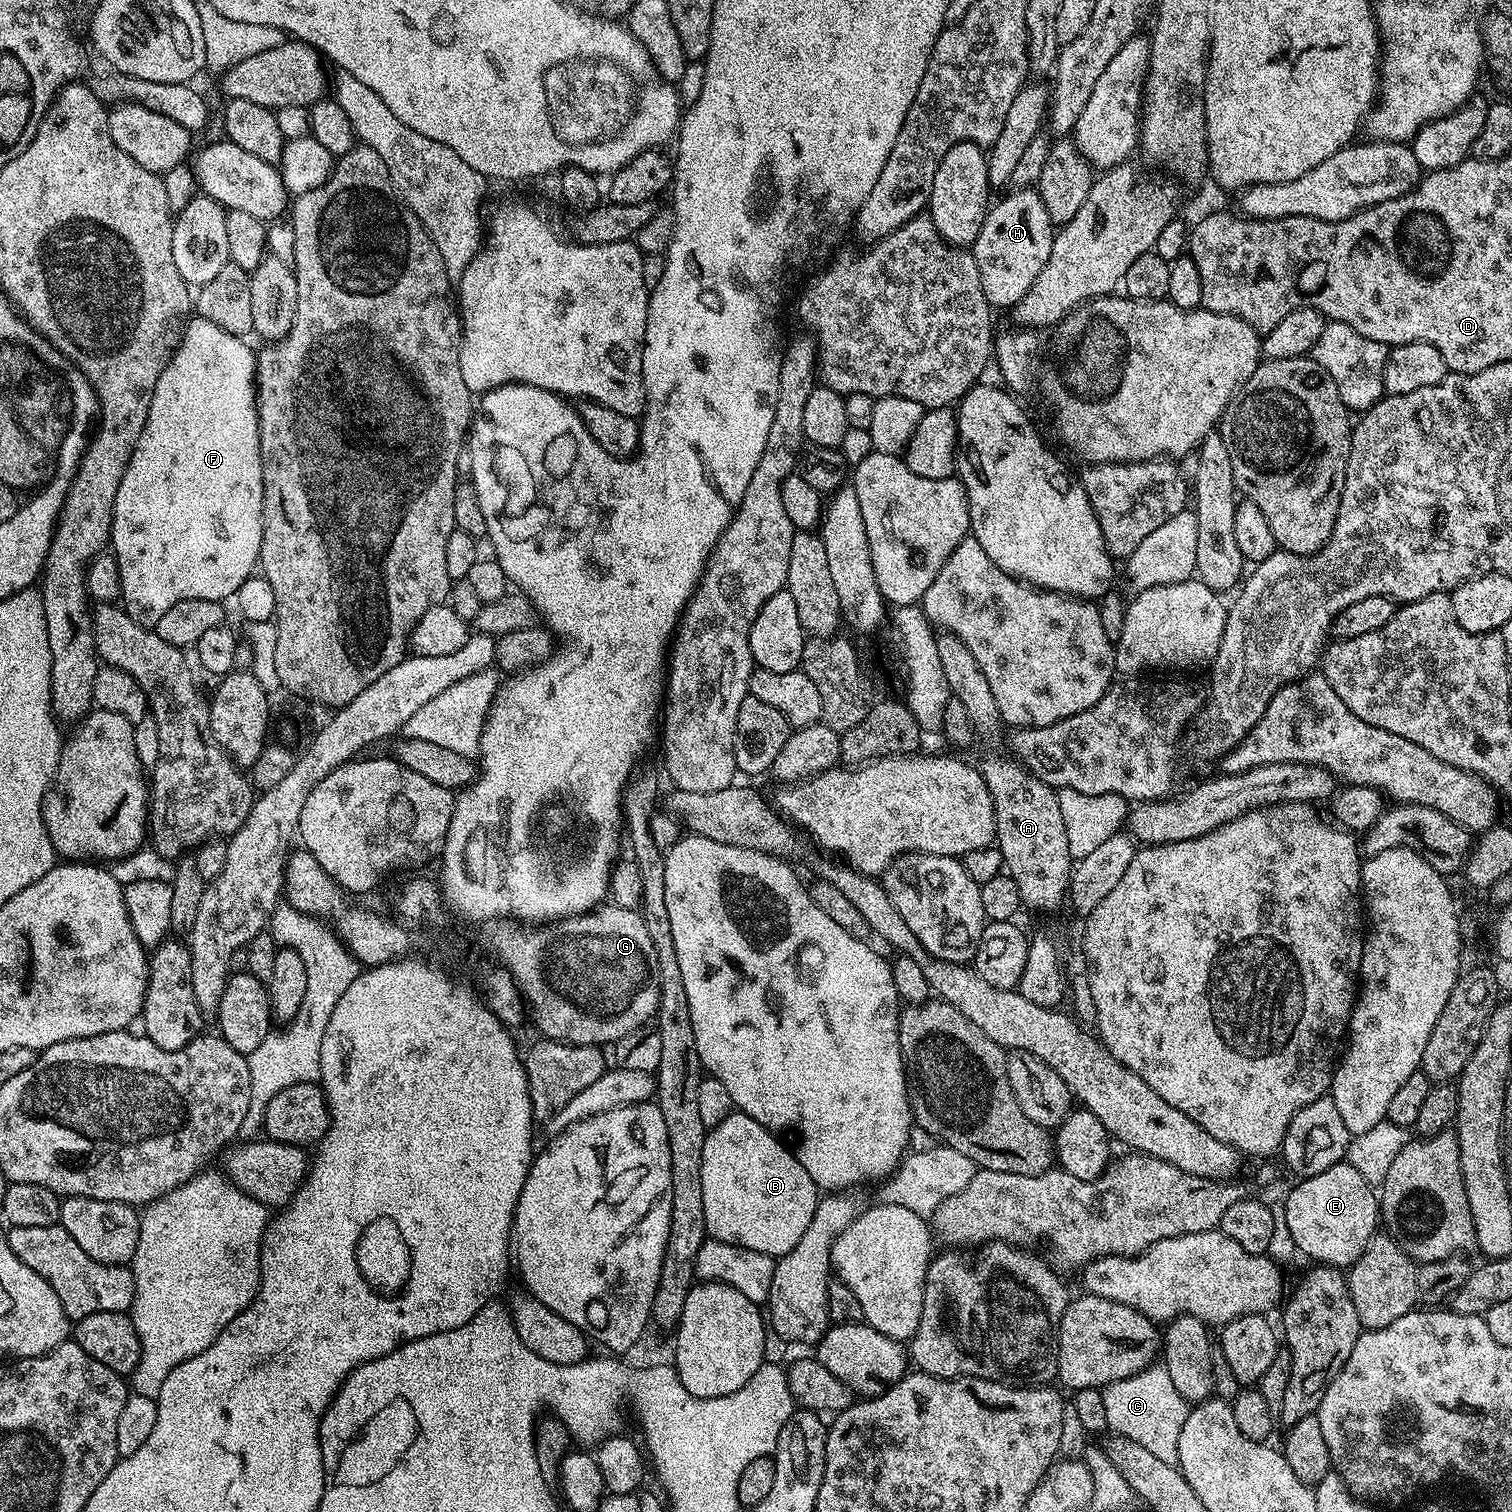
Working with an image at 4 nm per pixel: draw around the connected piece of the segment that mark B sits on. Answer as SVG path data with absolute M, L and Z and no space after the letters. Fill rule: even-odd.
M739 1110L707 1131L703 1142L701 1175L702 1210L706 1210L708 1236L734 1246L758 1250L773 1258L786 1255L798 1245L822 1197L814 1178L810 1178L791 1149L760 1122L755 1122Z

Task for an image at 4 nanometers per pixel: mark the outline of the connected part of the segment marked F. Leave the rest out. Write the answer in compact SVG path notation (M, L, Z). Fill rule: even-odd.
M192 318L188 321L188 326L184 330L183 336L180 338L180 344L176 348L176 353L172 355L172 361L164 367L162 374L158 378L158 382L154 386L154 394L150 402L150 410L146 418L146 426L142 430L142 434L138 438L138 442L134 446L134 454L130 454L130 462L126 466L126 474L122 474L122 482L118 485L118 498L114 498L114 510L112 511L112 539L110 541L111 551L116 557L118 566L120 567L120 577L122 578L122 607L130 618L134 618L134 622L145 626L155 626L160 620L160 614L165 612L169 604L177 604L183 600L219 600L221 602L235 597L236 592L247 582L248 578L257 571L258 561L260 558L260 547L262 546L262 526L264 525L264 491L262 490L262 458L260 457L260 439L258 438L258 414L256 413L256 358L257 353L251 352L244 345L245 341L239 336L231 336L226 334L226 330L218 330L218 326L214 326L214 322L206 322L199 318Z

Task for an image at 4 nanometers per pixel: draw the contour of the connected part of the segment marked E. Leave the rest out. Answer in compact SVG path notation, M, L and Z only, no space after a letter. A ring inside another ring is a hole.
M1341 1162L1322 1170L1322 1174L1303 1177L1282 1200L1286 1210L1286 1230L1294 1238L1294 1246L1301 1257L1309 1256L1312 1262L1320 1266L1347 1269L1363 1252L1370 1238L1377 1235L1380 1220L1380 1206L1377 1193L1366 1178L1350 1163Z

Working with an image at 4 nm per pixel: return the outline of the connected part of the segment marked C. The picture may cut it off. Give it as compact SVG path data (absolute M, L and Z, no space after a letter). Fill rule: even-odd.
M1153 1362L1149 1368L1142 1369L1130 1378L1122 1378L1106 1385L1102 1391L1106 1402L1106 1422L1115 1435L1130 1438L1130 1442L1138 1442L1138 1446L1150 1450L1150 1454L1155 1454L1162 1462L1178 1465L1178 1434L1182 1434L1182 1426L1188 1417L1190 1405L1182 1398L1182 1394L1178 1394L1178 1389L1174 1387L1174 1381L1164 1369L1163 1363Z

